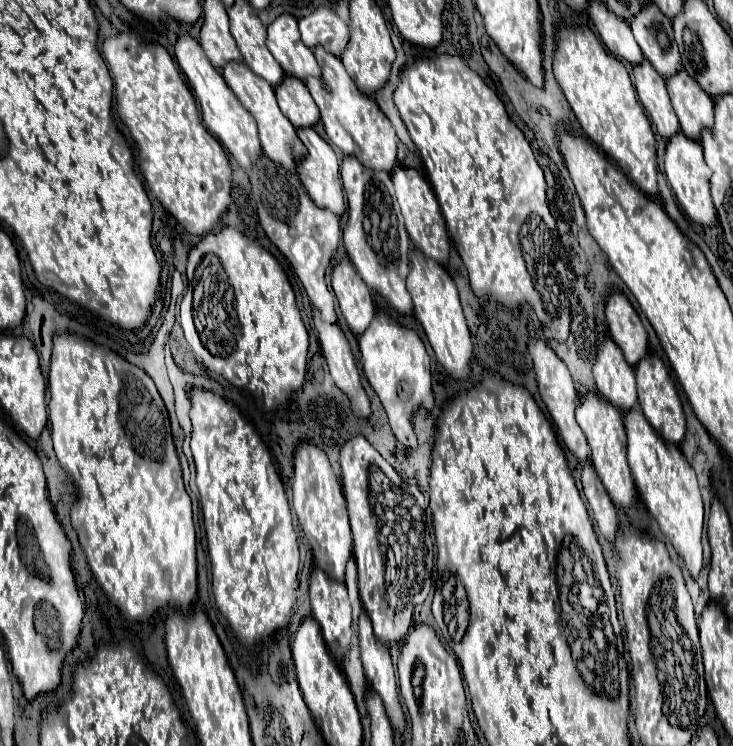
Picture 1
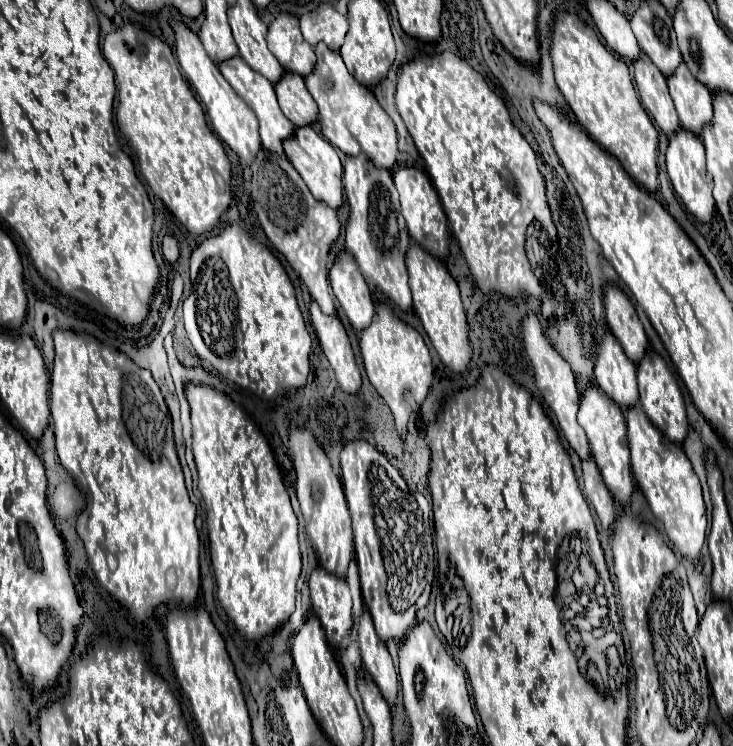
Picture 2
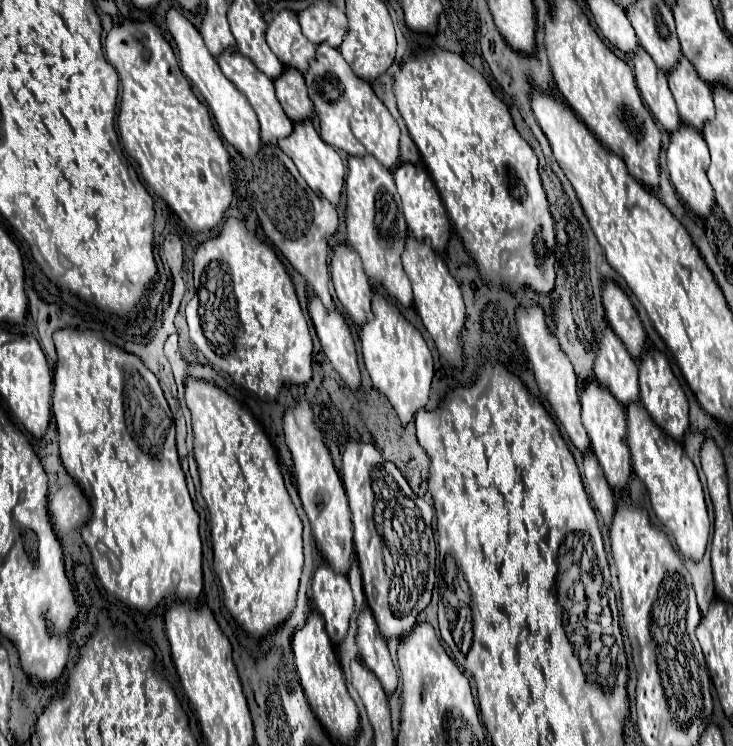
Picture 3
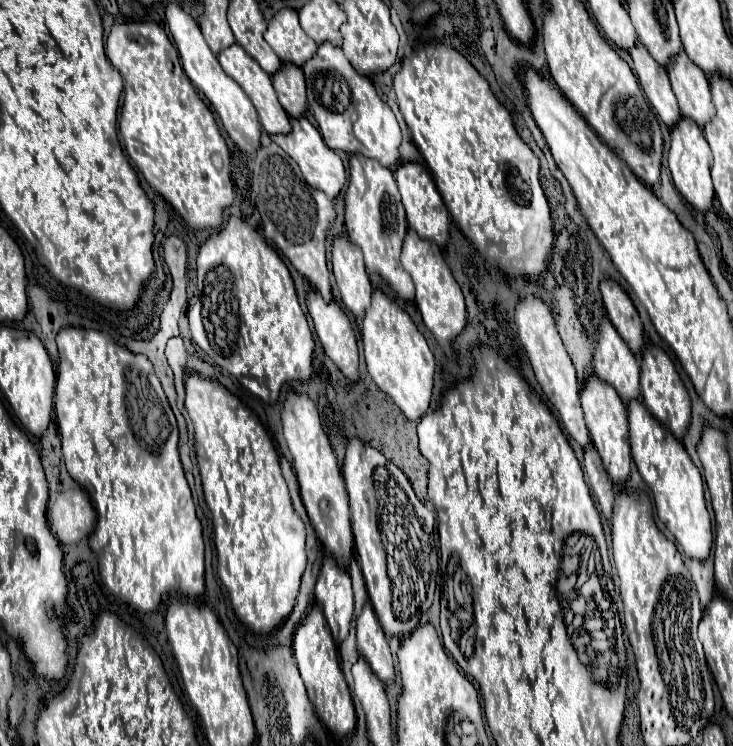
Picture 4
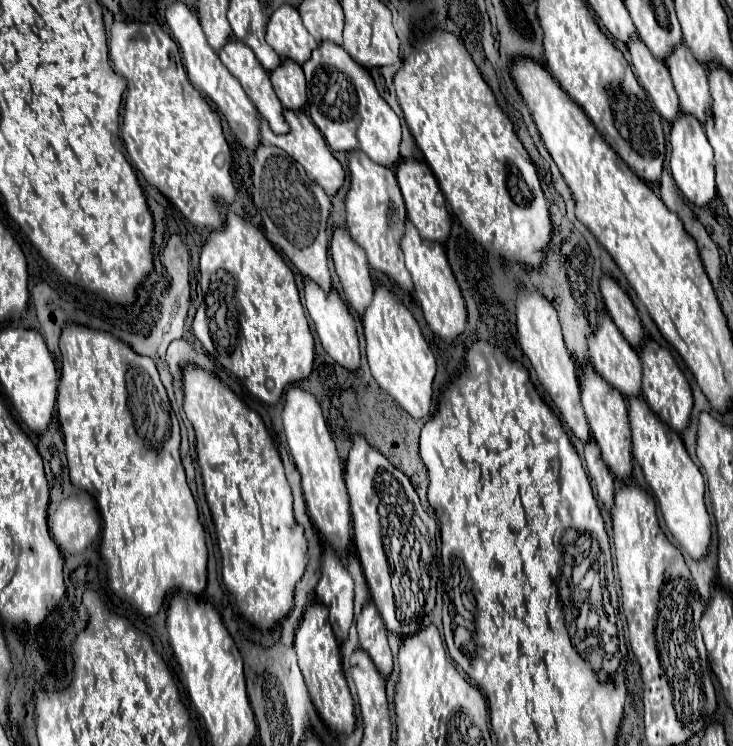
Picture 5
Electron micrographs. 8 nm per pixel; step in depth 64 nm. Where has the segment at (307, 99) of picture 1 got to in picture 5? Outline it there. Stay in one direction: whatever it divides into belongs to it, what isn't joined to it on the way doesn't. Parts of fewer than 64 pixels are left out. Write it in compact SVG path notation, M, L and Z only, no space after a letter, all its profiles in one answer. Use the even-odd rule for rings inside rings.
M282 60L282 64L270 72L272 86L288 110L302 110L306 104L306 80L302 66L292 60Z

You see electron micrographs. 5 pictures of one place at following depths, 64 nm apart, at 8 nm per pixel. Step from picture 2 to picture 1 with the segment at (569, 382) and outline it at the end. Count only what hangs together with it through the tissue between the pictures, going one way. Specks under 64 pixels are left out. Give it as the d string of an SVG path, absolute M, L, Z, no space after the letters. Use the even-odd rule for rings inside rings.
M530 332L530 344L528 344L528 352L534 360L534 370L536 370L536 382L538 382L538 390L540 390L540 398L542 402L546 404L550 416L552 416L552 422L556 424L558 428L558 436L562 438L562 442L566 444L566 448L578 458L578 462L586 462L590 452L588 452L588 442L586 442L586 436L584 432L580 432L580 426L576 424L574 420L574 410L578 406L578 394L576 394L576 388L572 384L572 378L570 378L570 372L566 368L566 364L554 354L554 350L544 342L540 340L534 332Z

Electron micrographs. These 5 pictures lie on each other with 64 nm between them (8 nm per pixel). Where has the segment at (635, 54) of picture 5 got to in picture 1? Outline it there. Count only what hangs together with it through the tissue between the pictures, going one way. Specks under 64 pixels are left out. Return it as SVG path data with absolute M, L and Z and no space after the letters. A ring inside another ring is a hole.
M644 60L642 64L634 66L634 88L640 98L642 108L646 110L652 126L664 138L672 138L680 132L680 124L676 120L674 108L668 100L666 82L664 78Z

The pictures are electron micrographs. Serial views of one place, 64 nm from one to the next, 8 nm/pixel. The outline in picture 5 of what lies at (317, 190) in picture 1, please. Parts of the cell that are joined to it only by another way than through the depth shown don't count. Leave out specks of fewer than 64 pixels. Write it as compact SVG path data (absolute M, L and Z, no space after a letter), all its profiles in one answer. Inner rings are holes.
M286 110L284 116L286 116L286 122L290 124L290 132L288 132L288 134L282 134L282 136L272 134L272 130L268 128L268 124L262 120L262 124L260 124L260 132L262 132L264 142L274 144L274 146L282 148L284 152L288 152L298 164L304 166L306 176L308 176L312 182L320 184L328 196L334 196L334 194L340 190L340 186L344 184L344 168L342 168L342 164L334 158L334 154L330 152L328 144L326 144L324 138L320 136L320 130L312 124L312 120L310 120L304 112L292 112L292 110Z

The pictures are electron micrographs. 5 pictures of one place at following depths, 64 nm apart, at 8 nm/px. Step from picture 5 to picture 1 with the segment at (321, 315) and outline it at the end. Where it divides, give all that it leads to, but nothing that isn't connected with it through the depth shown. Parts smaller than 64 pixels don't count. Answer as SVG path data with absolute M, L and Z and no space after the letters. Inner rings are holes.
M320 312L314 314L314 324L318 330L318 340L322 354L328 362L330 376L334 384L350 398L350 408L358 418L368 418L372 414L370 400L360 384L360 374L350 350L346 336L342 334L338 324L326 324L320 318Z

